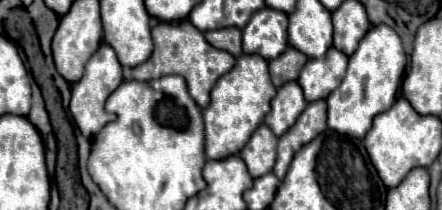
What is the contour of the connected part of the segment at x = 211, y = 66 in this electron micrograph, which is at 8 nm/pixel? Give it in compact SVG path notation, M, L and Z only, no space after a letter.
M188 17L182 21L176 21L176 23L154 25L152 27L152 39L154 39L154 51L152 51L150 59L132 69L132 79L150 81L150 79L162 77L162 75L170 75L170 73L182 75L186 79L190 97L204 109L210 101L212 85L218 81L218 77L222 77L224 73L228 73L228 69L232 69L236 59L228 51L220 51L220 49L212 47L204 39L204 33L198 31L190 23Z

